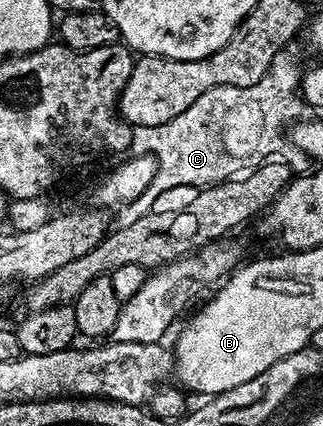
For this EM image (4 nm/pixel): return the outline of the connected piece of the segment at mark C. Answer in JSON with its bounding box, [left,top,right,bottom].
[115,51,302,227]

